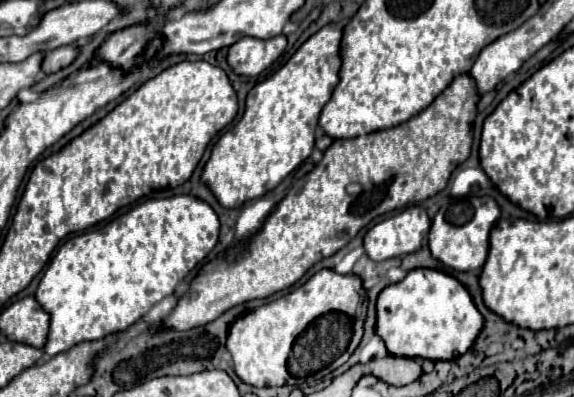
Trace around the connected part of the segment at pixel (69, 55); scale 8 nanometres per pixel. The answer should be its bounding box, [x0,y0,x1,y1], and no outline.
[41,44,79,72]

